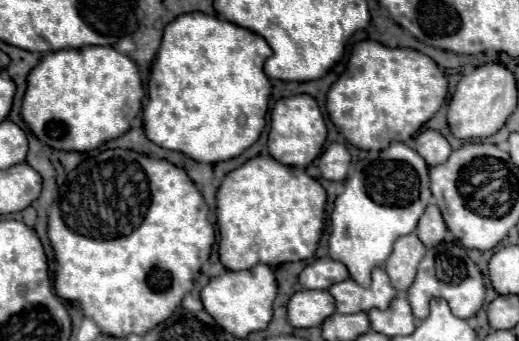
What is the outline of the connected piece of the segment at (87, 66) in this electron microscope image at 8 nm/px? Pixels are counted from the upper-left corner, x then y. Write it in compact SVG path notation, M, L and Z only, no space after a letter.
M114 47L62 49L46 55L28 75L28 89L22 101L22 117L30 131L48 147L62 151L92 151L110 139L124 135L138 111L142 111L144 87L136 63Z

